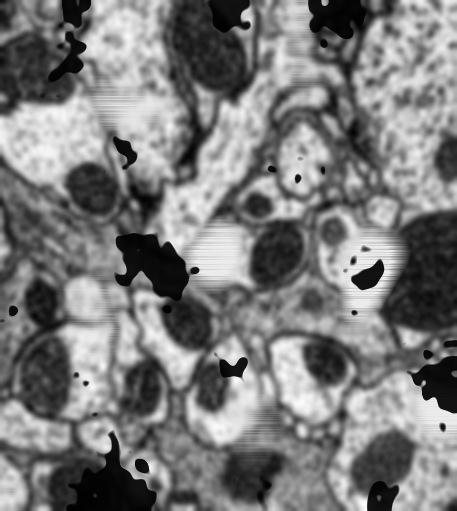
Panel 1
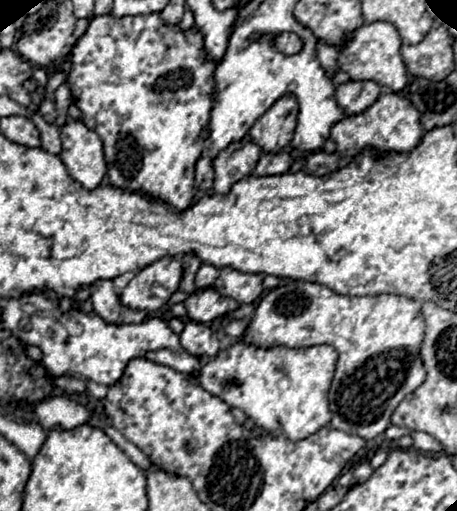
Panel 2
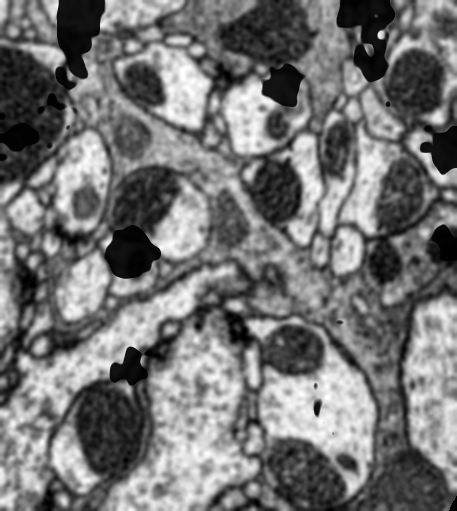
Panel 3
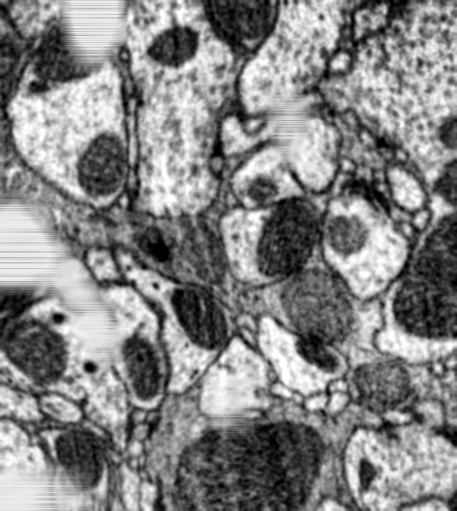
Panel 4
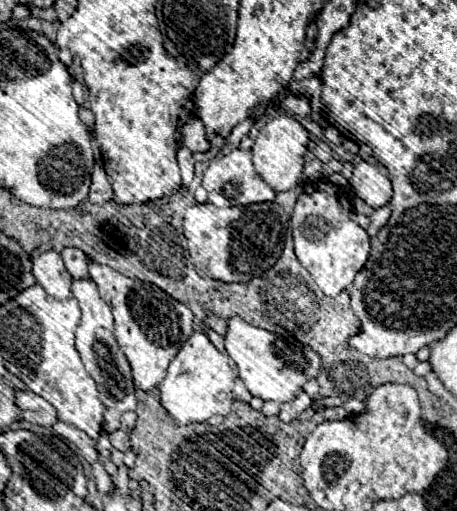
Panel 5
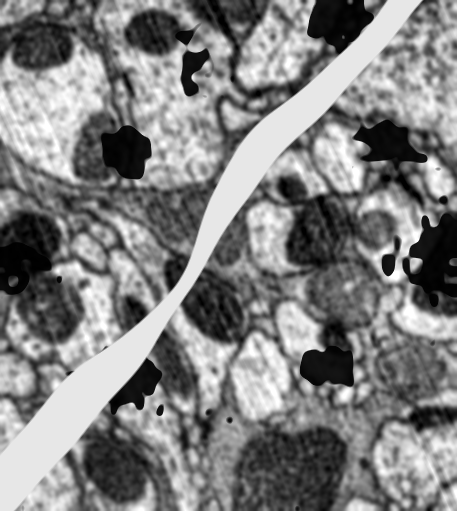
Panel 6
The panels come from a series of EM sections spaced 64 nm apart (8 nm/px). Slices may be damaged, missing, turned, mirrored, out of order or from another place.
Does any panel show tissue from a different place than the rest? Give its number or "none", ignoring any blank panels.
2

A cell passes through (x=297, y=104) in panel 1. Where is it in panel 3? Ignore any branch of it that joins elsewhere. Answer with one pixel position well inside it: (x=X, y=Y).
(x=41, y=344)

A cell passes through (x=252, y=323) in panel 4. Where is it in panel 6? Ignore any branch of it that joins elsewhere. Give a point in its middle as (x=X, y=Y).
(x=259, y=307)

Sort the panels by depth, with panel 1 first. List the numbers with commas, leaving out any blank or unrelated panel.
1, 3, 5, 4, 6

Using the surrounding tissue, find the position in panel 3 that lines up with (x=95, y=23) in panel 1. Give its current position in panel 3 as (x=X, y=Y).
(x=212, y=490)

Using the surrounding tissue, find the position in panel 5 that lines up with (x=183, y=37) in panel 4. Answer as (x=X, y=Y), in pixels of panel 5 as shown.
(x=138, y=48)

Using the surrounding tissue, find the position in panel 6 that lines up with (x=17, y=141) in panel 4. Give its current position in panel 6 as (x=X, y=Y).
(x=6, y=137)

